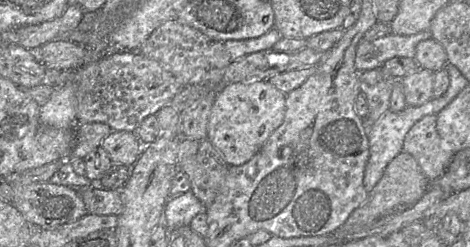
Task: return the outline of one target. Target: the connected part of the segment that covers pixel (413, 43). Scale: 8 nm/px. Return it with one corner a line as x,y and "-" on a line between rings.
428,31
412,35
389,34
372,41
361,39
356,50
355,67
361,73
377,67
394,57
415,58
419,42
432,38

